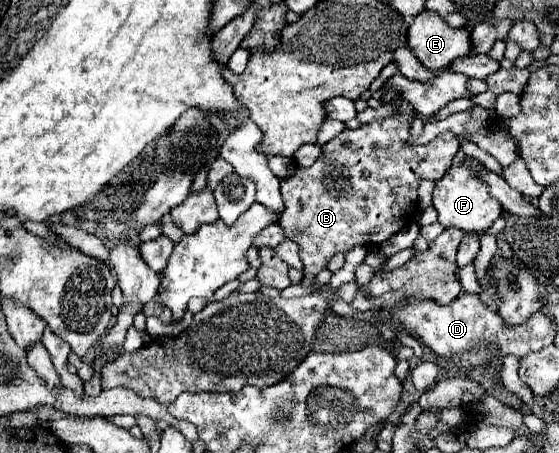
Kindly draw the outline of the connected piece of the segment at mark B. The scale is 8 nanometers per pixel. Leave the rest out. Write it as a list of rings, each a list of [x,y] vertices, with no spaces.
[[[403,103],[395,105],[399,115],[361,125],[355,131],[341,131],[321,147],[321,155],[311,167],[297,169],[291,177],[281,179],[281,195],[287,209],[283,211],[279,225],[283,227],[285,235],[291,235],[291,239],[301,249],[301,261],[305,265],[303,285],[313,285],[313,277],[327,267],[335,253],[347,253],[355,245],[383,243],[413,223],[417,213],[417,181],[439,181],[451,167],[451,161],[459,151],[457,137],[449,131],[427,145],[407,145],[405,139],[409,137],[409,125],[415,119],[415,111],[411,111],[411,107],[403,107]]]

